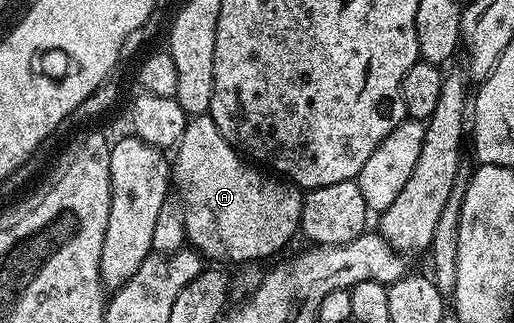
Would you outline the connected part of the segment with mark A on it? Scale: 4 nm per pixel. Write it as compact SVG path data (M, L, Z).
M212 117L191 118L186 131L179 134L175 149L170 177L175 188L177 185L181 189L187 244L201 257L212 263L260 261L274 256L292 236L297 236L304 193L245 160L218 131Z

